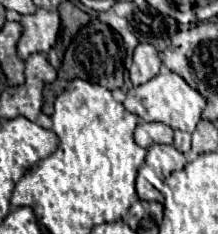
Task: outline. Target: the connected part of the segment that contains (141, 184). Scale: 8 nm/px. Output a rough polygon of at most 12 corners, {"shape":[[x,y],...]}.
{"shape":[[142,175],[136,193],[144,201],[164,203],[164,195]]}

